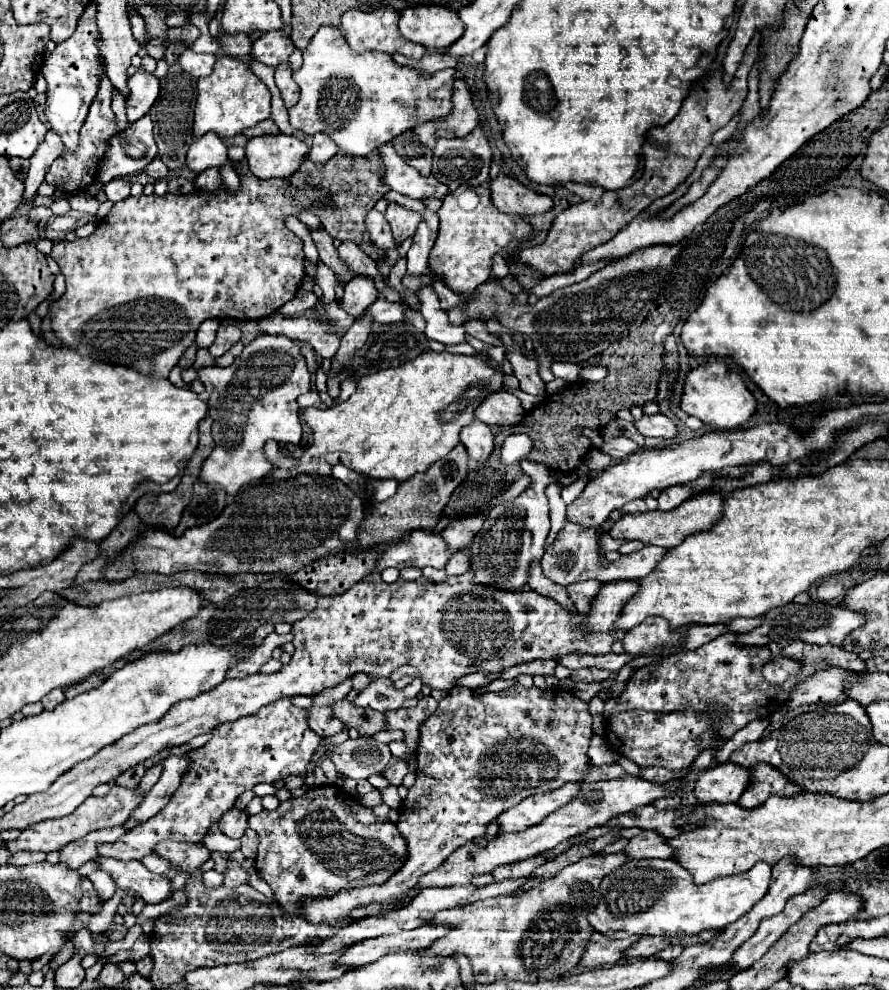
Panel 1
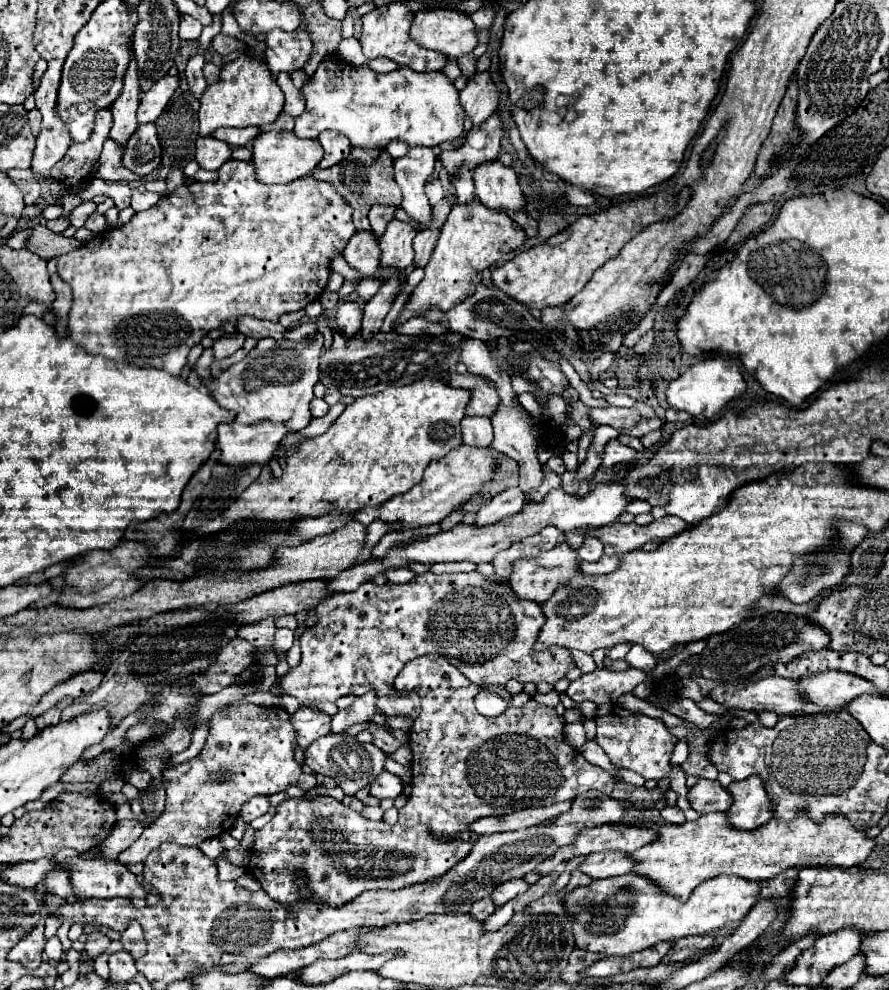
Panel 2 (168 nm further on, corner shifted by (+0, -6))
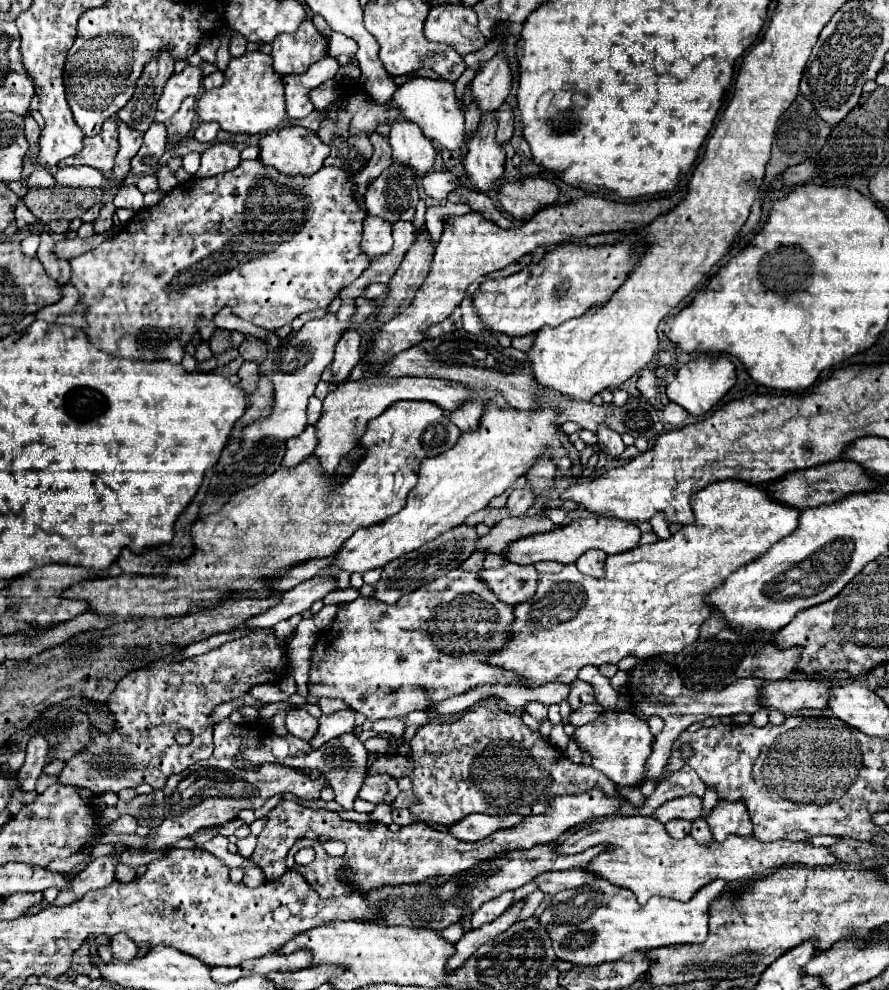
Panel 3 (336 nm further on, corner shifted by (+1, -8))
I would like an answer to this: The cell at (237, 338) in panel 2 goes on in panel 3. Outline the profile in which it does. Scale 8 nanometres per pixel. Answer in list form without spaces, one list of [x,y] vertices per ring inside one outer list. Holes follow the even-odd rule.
[[[216,329],[214,335],[212,335],[212,339],[210,339],[210,349],[212,349],[214,355],[218,355],[218,353],[224,353],[228,349],[238,349],[242,341],[244,341],[244,335],[242,333]]]

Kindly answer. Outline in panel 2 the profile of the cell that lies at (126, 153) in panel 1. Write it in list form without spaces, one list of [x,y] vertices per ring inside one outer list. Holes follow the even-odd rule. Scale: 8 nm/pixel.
[[[153,123],[139,125],[123,149],[123,165],[139,175],[149,175],[161,163],[161,145]]]

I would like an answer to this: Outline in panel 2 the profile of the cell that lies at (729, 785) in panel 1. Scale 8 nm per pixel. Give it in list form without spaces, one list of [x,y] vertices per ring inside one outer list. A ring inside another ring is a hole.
[[[699,779],[697,785],[689,789],[689,803],[697,813],[709,813],[709,811],[727,811],[731,803],[729,789],[723,787],[719,781]]]

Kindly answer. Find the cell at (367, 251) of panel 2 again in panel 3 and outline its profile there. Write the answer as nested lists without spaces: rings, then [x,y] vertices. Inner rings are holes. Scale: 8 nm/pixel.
[[[366,217],[364,221],[364,237],[362,237],[364,253],[374,261],[376,257],[388,253],[392,249],[392,223],[382,217]]]

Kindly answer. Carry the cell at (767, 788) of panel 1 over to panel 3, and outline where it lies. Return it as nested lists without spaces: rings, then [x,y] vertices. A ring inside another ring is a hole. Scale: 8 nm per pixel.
[[[718,801],[706,821],[716,841],[724,841],[728,835],[752,835],[752,823],[742,801]]]

